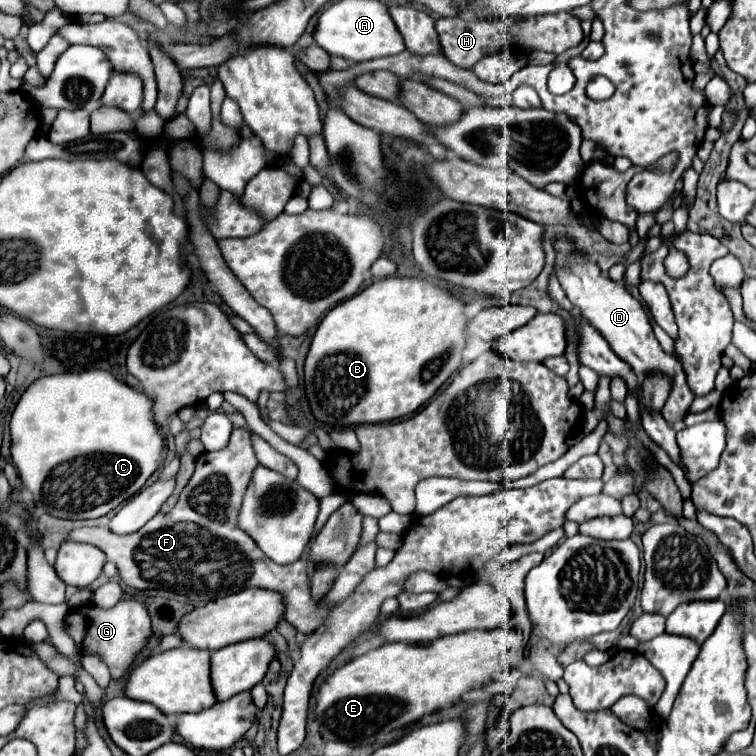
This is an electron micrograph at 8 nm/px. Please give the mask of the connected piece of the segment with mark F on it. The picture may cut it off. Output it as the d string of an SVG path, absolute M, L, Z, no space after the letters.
M234 430L226 448L204 452L196 458L196 472L168 514L158 512L132 536L116 536L108 528L76 528L70 532L68 540L88 542L104 550L106 560L118 566L122 582L134 590L162 588L182 594L196 604L206 604L210 600L242 592L244 588L280 592L284 604L284 620L290 622L296 630L310 634L324 622L328 610L350 596L362 576L374 568L374 554L378 546L372 542L364 544L364 548L358 548L342 566L340 576L334 580L328 596L320 604L314 604L310 596L306 560L298 560L286 566L274 564L238 526L240 504L256 466L258 458L252 448L252 432Z

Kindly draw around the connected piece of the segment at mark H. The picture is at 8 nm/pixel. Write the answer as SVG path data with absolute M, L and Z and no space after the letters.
M440 18L436 22L444 56L460 66L472 68L480 58L502 52L504 34L502 24L480 18Z

